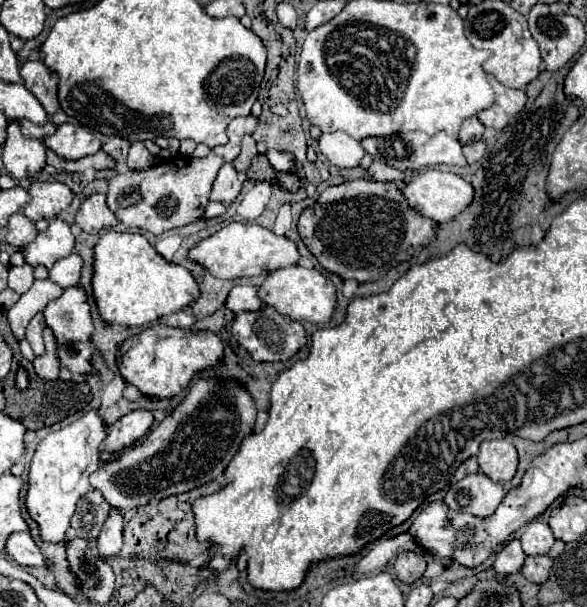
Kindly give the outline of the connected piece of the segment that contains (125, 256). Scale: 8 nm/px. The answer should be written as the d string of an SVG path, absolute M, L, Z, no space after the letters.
M108 231L94 249L94 297L106 323L140 327L160 317L182 311L200 297L194 275L176 263L166 261L142 233Z

